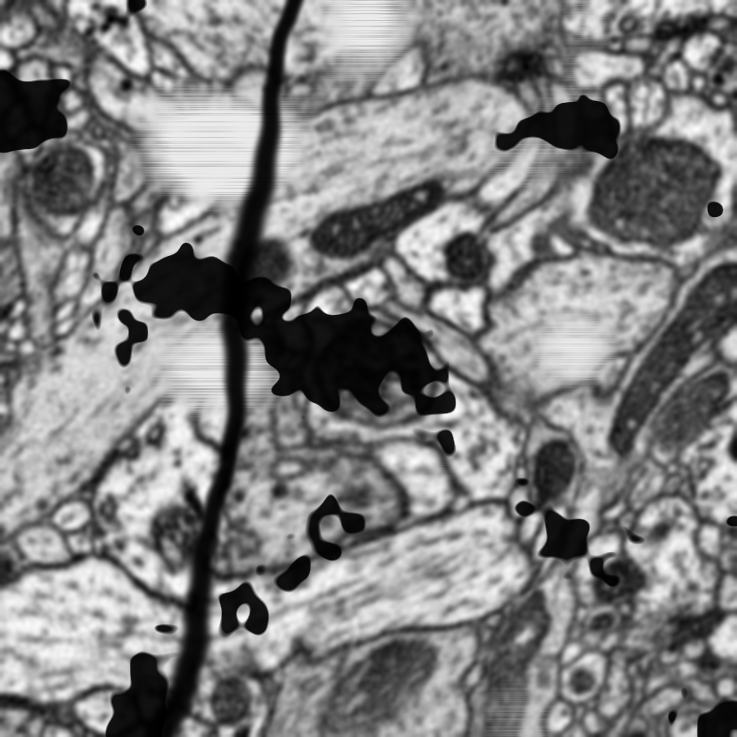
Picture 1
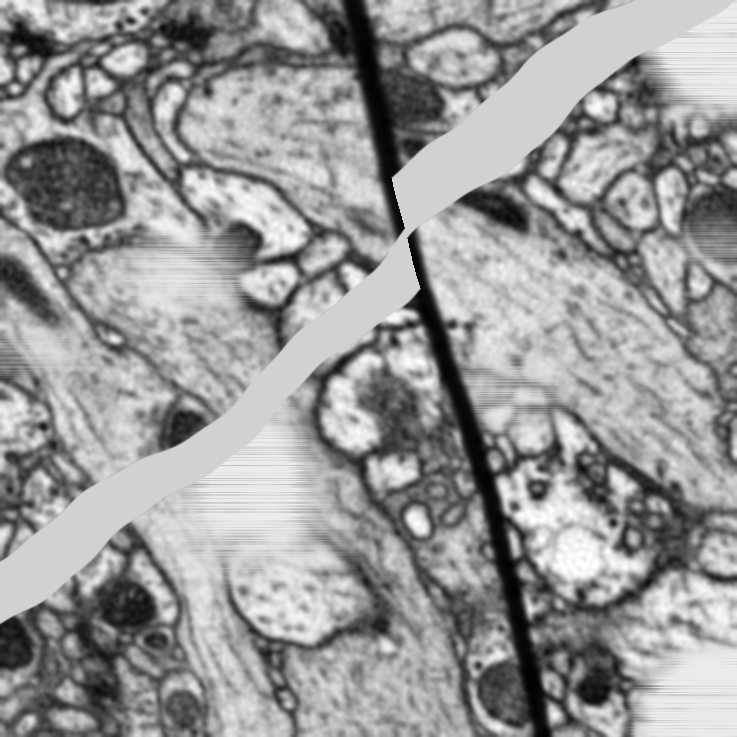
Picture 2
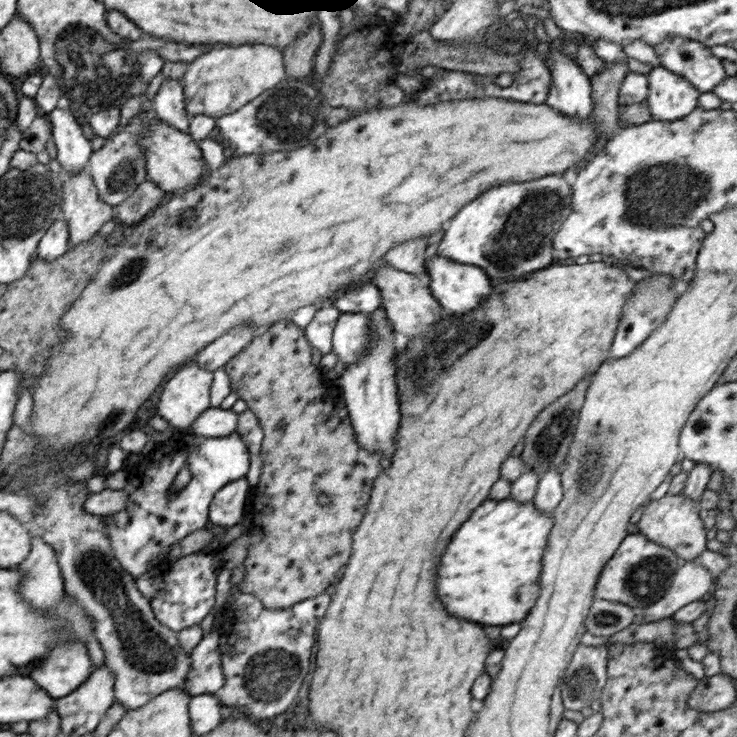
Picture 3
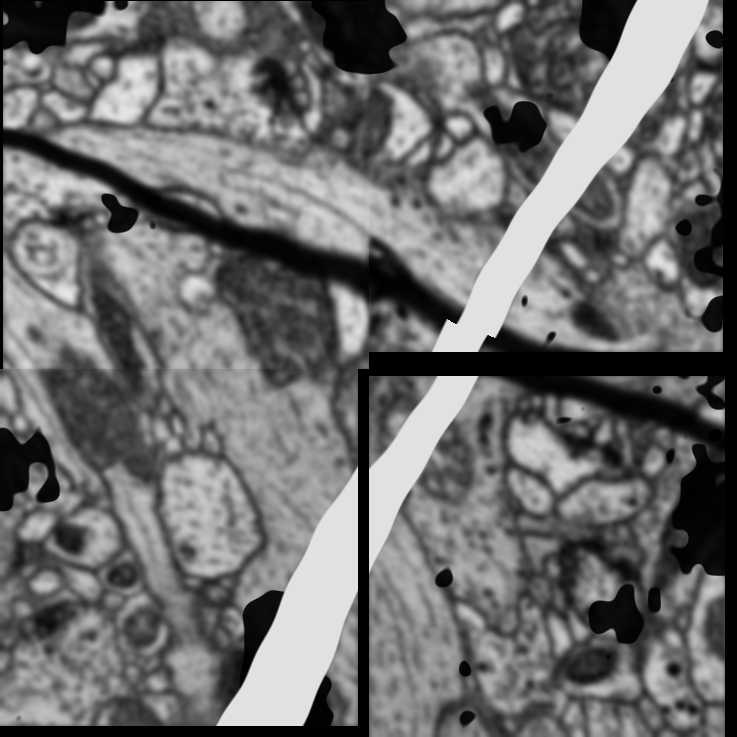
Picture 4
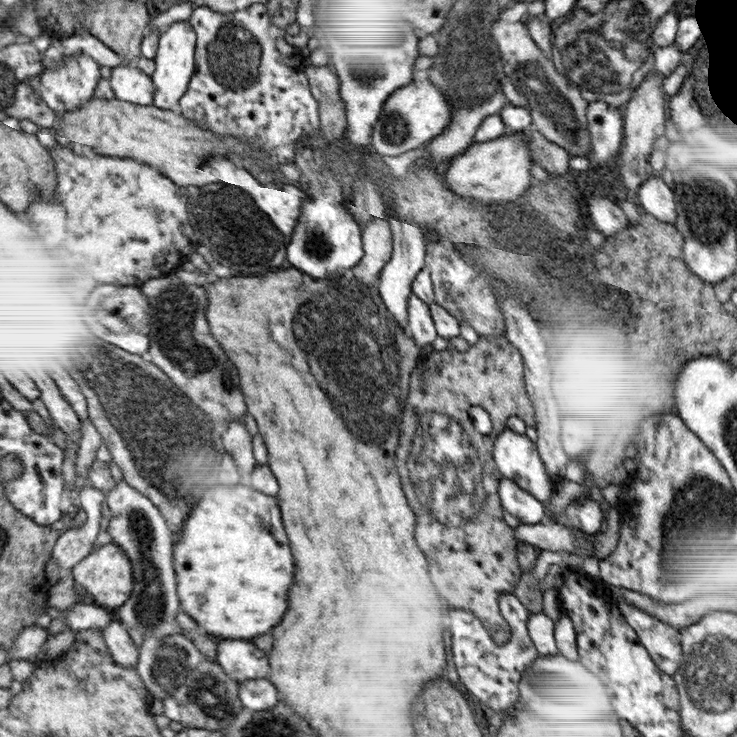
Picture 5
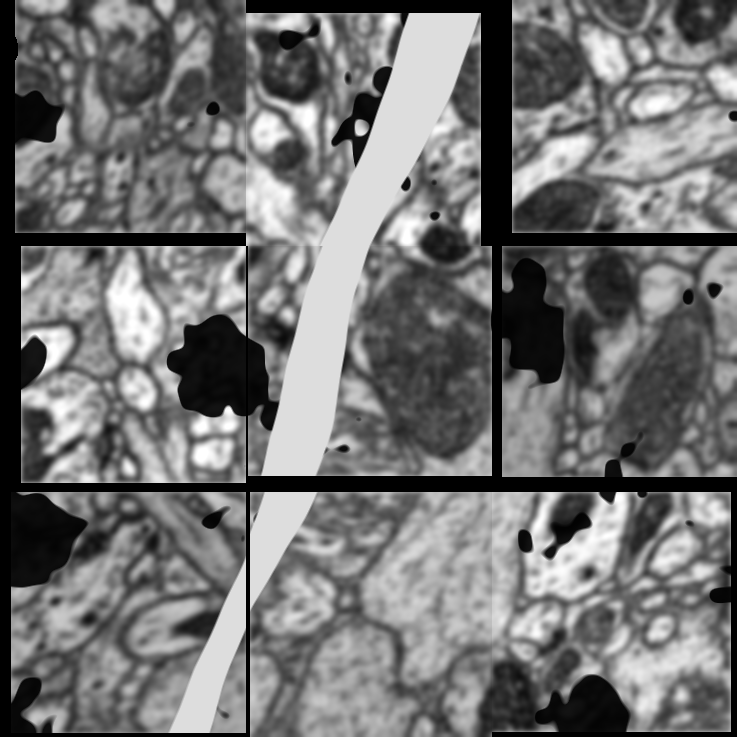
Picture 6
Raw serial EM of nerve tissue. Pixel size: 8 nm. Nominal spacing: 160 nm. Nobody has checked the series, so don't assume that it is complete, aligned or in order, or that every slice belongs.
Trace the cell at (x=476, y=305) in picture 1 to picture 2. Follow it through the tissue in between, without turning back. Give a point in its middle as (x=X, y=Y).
(x=270, y=285)

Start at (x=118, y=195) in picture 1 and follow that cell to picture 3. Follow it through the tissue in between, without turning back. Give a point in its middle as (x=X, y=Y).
(x=117, y=168)

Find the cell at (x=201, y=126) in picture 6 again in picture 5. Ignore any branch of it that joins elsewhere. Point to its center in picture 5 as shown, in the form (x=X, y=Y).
(x=550, y=156)

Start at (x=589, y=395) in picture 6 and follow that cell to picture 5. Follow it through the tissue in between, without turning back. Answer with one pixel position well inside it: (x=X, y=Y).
(x=236, y=439)

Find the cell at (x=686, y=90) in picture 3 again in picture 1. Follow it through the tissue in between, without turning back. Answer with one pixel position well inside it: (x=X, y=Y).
(x=644, y=100)

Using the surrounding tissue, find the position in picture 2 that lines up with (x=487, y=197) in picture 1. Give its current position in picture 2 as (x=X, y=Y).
(x=215, y=185)

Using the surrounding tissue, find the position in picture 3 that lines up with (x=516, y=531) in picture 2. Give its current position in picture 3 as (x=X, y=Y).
(x=215, y=504)

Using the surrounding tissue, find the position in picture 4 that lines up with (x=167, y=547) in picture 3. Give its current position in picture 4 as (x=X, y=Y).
(x=596, y=545)

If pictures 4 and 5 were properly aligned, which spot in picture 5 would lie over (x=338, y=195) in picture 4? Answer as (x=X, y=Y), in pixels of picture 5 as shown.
(x=360, y=159)

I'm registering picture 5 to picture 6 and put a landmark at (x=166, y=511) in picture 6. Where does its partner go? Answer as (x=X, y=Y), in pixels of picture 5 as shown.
(x=553, y=558)

